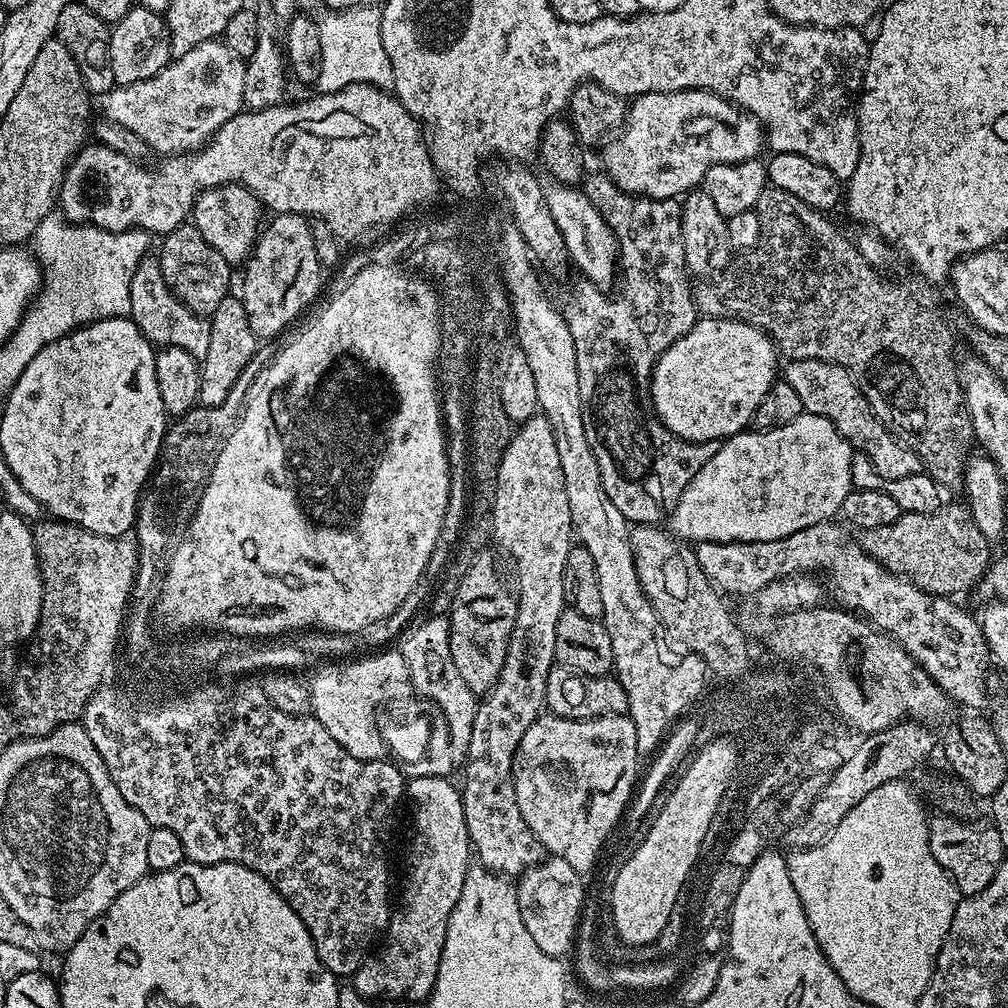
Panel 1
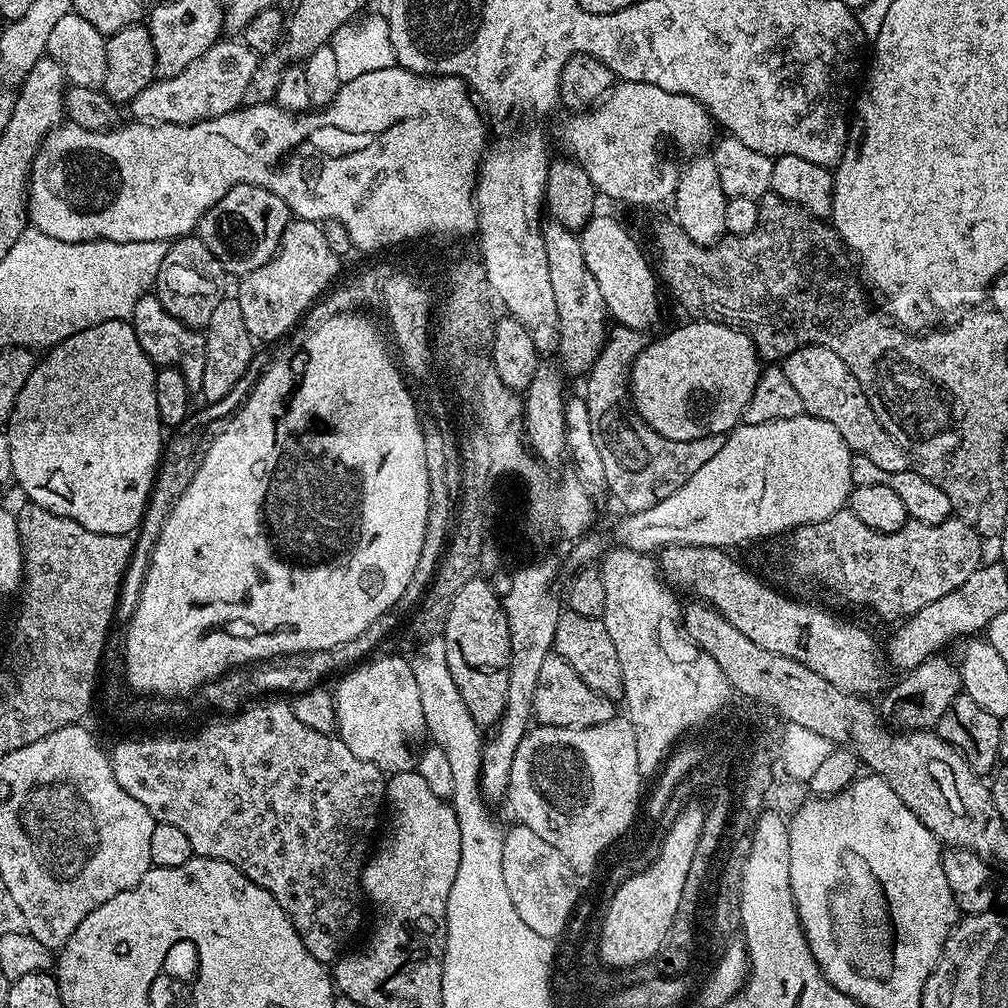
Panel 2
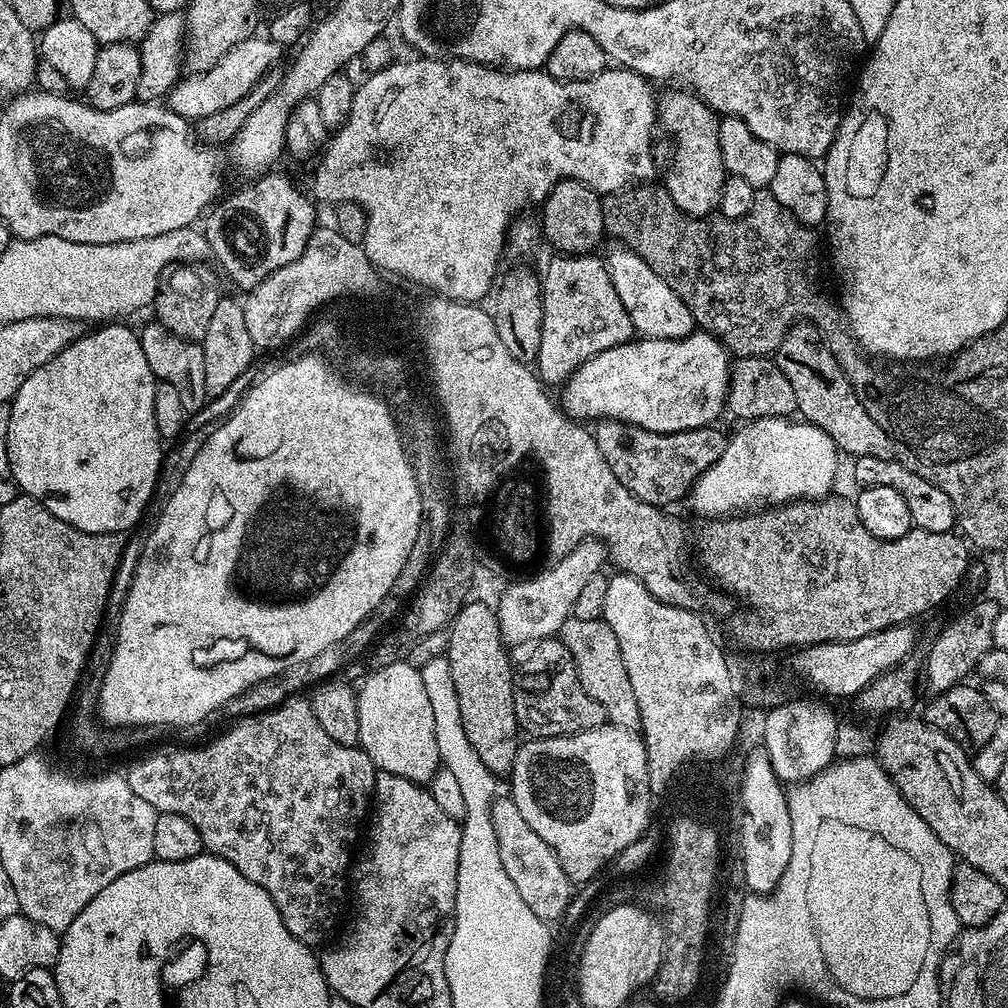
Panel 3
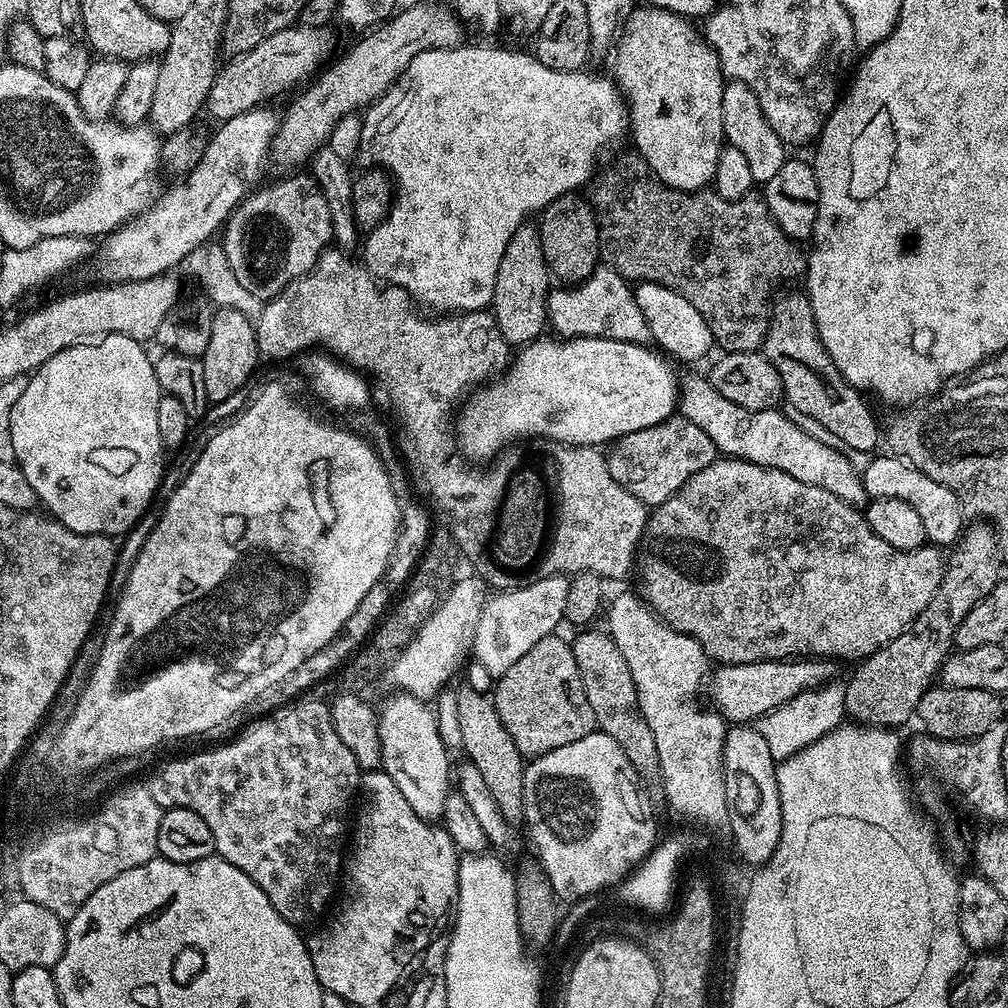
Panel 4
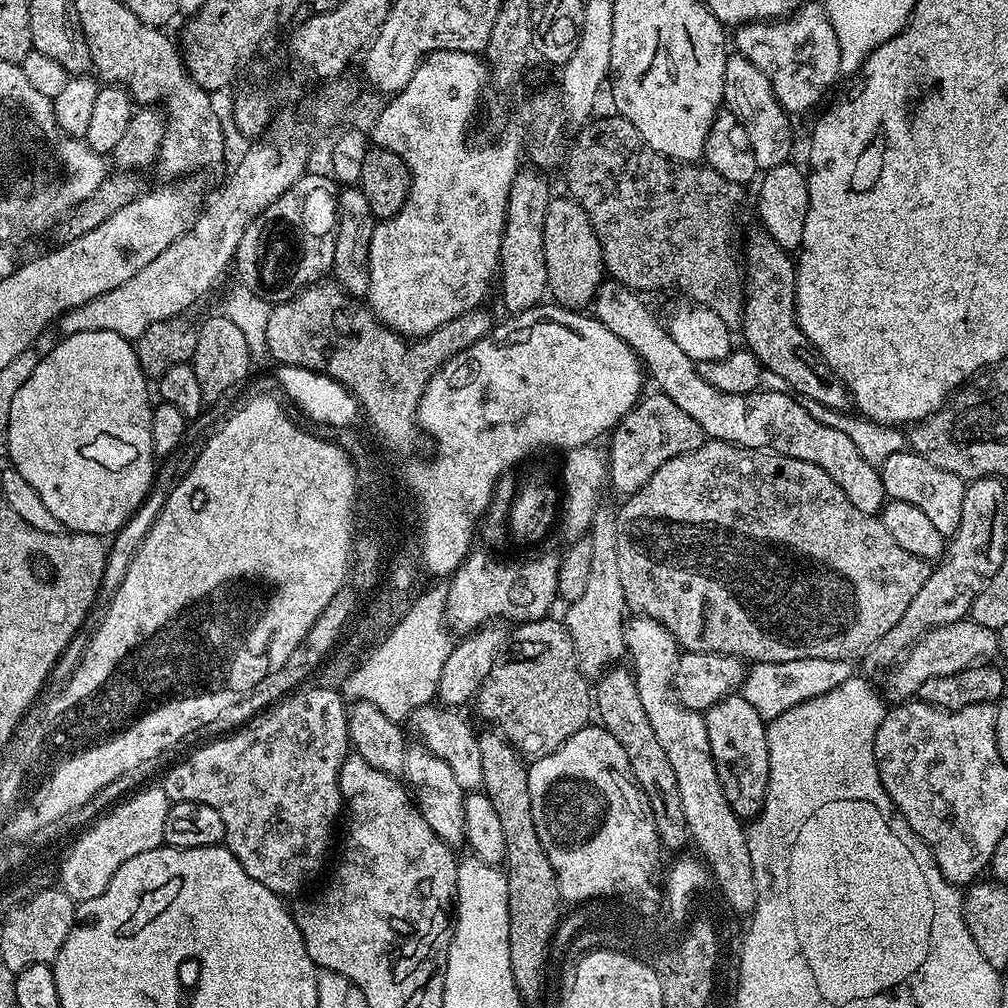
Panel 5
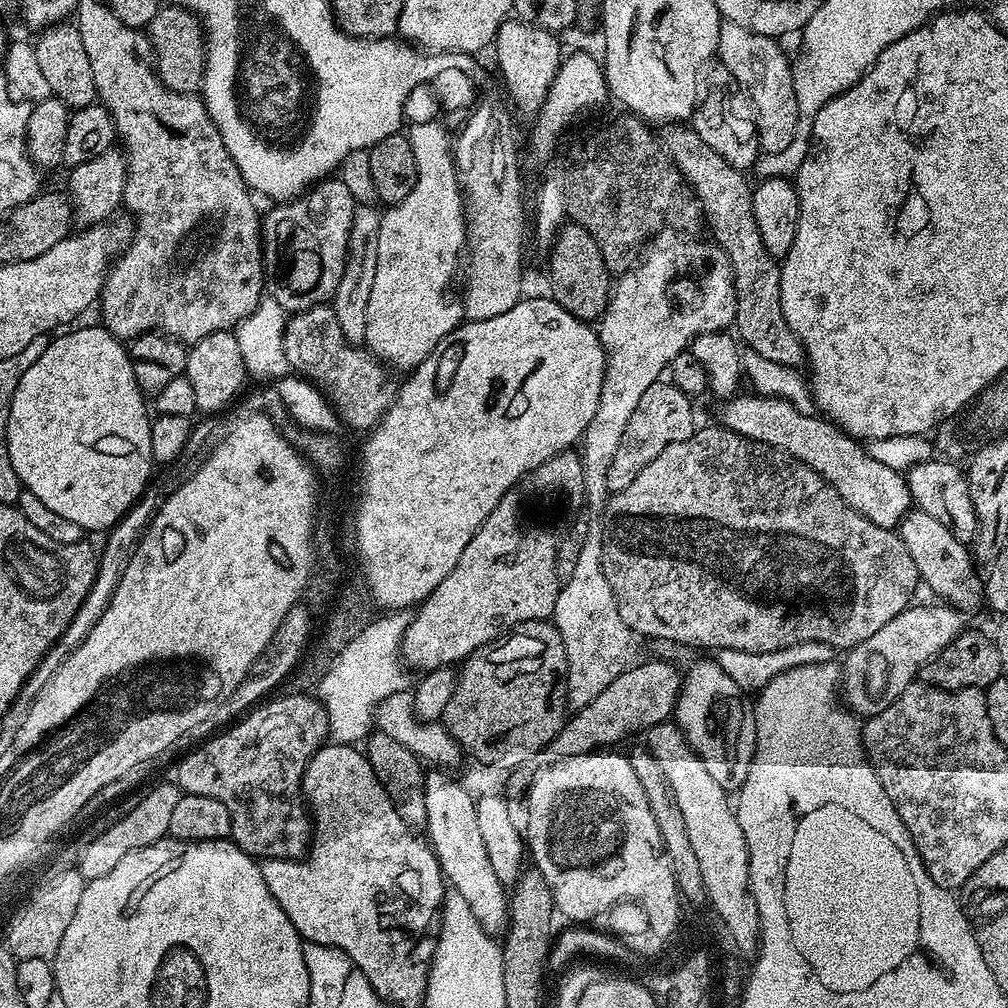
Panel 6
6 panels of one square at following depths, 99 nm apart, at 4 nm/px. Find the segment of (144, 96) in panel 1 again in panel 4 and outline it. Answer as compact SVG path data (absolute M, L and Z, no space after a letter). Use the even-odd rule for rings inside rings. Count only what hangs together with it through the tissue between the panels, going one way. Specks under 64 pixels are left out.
M293 26L278 30L278 34L270 34L266 42L258 42L254 50L231 57L227 61L229 64L225 68L223 65L217 71L210 86L206 112L217 116L217 121L223 122L251 108L267 105L275 96L280 96L287 88L294 87L299 80L307 81L329 59L327 56L332 52L332 30L328 26Z

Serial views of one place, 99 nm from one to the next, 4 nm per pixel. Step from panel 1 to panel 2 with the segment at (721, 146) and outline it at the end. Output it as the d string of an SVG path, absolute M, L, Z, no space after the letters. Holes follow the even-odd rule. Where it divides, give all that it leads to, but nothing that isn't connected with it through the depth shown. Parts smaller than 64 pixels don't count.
M633 80L617 83L599 104L567 118L569 120L564 124L567 155L577 160L582 170L586 170L586 174L590 174L590 182L594 182L597 193L601 197L609 196L612 200L621 200L624 204L641 204L644 208L650 207L651 204L664 204L667 200L669 203L675 197L680 181L681 165L667 160L660 153L660 143L663 140L672 140L678 151L688 152L687 154L703 153L714 140L714 121L694 98Z

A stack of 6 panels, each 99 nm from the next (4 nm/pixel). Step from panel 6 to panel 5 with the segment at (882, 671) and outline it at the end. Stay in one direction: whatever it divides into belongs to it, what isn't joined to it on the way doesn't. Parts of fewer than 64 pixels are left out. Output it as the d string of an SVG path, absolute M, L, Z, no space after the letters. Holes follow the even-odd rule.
M965 618L954 622L953 624L947 624L941 628L931 628L929 632L923 636L917 644L912 645L903 657L896 661L891 668L887 669L886 677L888 681L885 682L883 691L888 691L887 699L892 702L907 702L917 695L922 686L922 682L926 682L929 678L938 678L939 676L949 676L955 672L961 672L967 668L973 668L975 664L981 662L991 661L993 657L999 653L1000 642L998 639L997 629L987 628L982 626L978 622L974 622L970 618Z

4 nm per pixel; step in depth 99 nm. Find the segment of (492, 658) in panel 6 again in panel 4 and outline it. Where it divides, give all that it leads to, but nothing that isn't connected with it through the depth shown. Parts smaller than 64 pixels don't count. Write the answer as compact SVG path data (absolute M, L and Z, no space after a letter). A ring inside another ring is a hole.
M560 634L542 638L518 662L510 666L510 670L499 673L494 691L496 709L503 718L504 725L516 740L518 750L525 758L541 756L563 744L582 738L597 727L594 709L590 706L590 698L586 698L586 690L582 686L582 674L578 670L578 662L572 653L572 645Z

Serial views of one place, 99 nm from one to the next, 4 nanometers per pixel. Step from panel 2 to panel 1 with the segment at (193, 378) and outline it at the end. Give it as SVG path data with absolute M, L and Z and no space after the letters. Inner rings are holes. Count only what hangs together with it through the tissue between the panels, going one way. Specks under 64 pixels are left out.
M149 254L138 262L134 276L130 278L130 319L136 323L138 330L157 349L177 348L186 350L196 360L206 358L206 350L210 347L211 319L194 314L190 306L186 306L166 286L166 278L162 278L159 259Z

